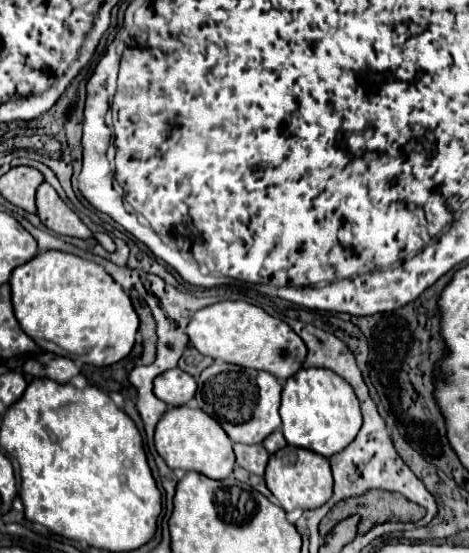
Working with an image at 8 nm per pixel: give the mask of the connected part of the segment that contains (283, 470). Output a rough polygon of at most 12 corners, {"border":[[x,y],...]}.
{"border":[[284,446],[266,466],[286,512],[332,496],[328,458]]}

